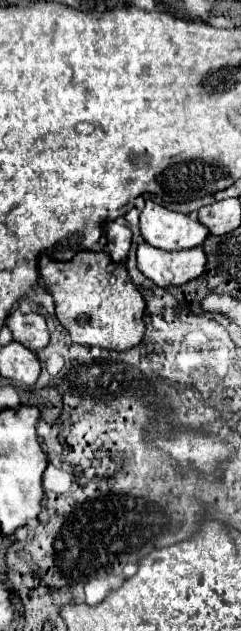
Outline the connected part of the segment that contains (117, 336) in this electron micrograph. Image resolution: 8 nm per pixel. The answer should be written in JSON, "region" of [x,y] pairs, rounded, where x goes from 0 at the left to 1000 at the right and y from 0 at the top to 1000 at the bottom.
{"region":[[[332,398],[274,417],[274,436],[241,439],[241,414],[199,404],[158,407],[158,433],[191,448],[191,461],[232,480],[232,502],[324,547],[398,547],[432,553],[523,556],[581,544],[598,531],[606,480],[548,452],[523,420],[473,417],[432,398]]]}

